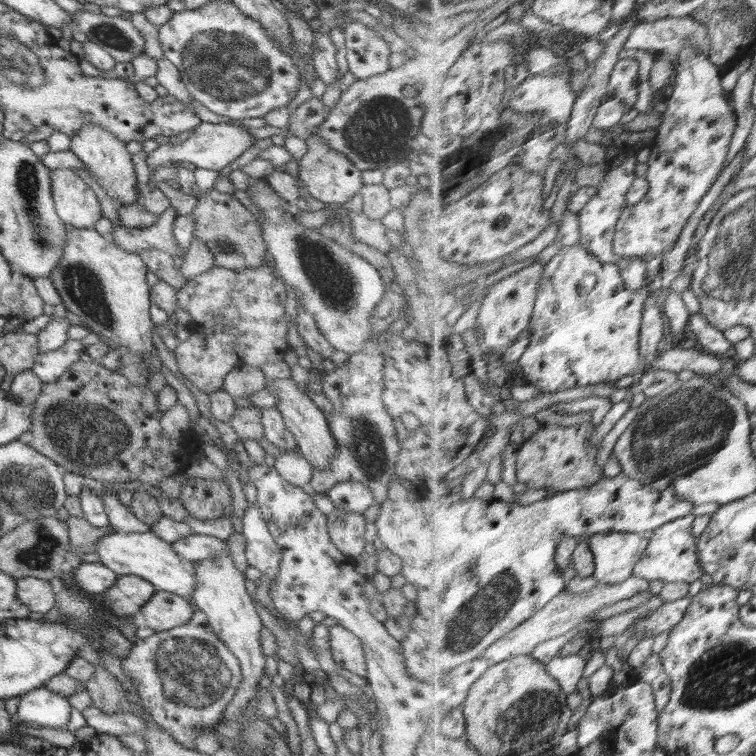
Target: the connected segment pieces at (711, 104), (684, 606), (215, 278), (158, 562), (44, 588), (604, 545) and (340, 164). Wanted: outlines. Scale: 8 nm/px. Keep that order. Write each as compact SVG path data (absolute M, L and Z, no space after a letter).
M694 45L680 53L676 70L674 93L661 112L662 124L648 161L650 192L642 202L624 211L615 238L618 255L644 257L649 261L671 251L724 169L730 153L740 118L736 116L732 94L724 91L724 68L714 64L711 55L704 55L700 45Z
M686 596L686 598L674 602L665 602L652 615L642 617L642 619L638 619L637 623L634 623L636 631L634 631L633 636L642 634L643 639L646 639L648 636L656 637L664 634L664 632L670 632L676 626L682 624L692 601L694 601L693 597Z
M266 264L240 272L214 266L198 276L189 277L186 284L176 290L176 297L178 297L176 308L186 310L192 317L192 322L200 328L187 340L178 343L175 350L177 365L181 374L184 374L204 394L209 395L220 389L224 377L234 367L242 364L261 369L268 362L284 360L285 354L291 348L286 341L288 328L284 309L287 297L286 285L272 274L272 270Z
M150 530L142 532L121 533L112 531L102 535L95 543L95 554L100 558L100 563L112 569L117 575L136 575L156 588L156 591L172 592L186 597L192 597L196 587L196 569L193 563L179 558L171 548L158 535Z
M33 576L16 579L16 594L18 600L32 612L46 614L55 606L54 590L47 580Z
M608 531L589 538L595 555L597 572L593 577L600 584L622 584L635 575L636 566L651 546L644 533Z
M316 130L312 132L312 140L308 142L308 150L303 158L298 160L298 178L301 178L305 190L316 200L327 204L344 204L352 199L355 194L359 194L364 184L362 184L362 174L346 156L332 151L328 144L318 136Z

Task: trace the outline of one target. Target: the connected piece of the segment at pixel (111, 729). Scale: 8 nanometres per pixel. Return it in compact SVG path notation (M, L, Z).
M94 705L81 711L86 726L94 728L99 733L117 737L124 733L143 734L146 722L136 713L118 712L106 713Z

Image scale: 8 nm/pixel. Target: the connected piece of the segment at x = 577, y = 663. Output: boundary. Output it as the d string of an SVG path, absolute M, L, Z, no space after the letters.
M579 652L568 656L558 654L546 668L548 672L564 685L564 691L568 694L578 690L578 684L584 678L584 670L588 660L580 656Z

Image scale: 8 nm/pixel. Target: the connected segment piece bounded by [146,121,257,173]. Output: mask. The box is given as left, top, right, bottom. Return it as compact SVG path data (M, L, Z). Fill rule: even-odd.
M201 121L201 123L189 132L183 141L173 140L169 143L160 145L156 150L151 151L146 156L146 164L152 170L152 173L161 166L171 164L185 164L193 168L206 168L206 170L220 171L222 168L229 166L230 162L234 162L236 158L242 156L244 151L254 146L256 138L252 134L248 134L242 128L230 123L210 123Z

